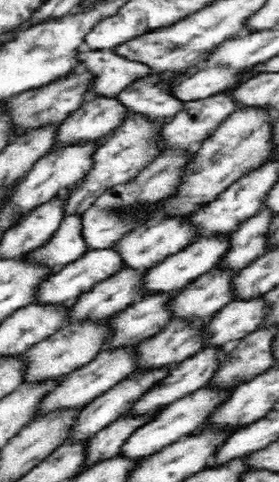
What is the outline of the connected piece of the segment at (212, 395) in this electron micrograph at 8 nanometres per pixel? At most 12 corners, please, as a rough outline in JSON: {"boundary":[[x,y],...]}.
{"boundary":[[202,388],[135,428],[117,456],[145,459],[187,437],[228,390]]}

